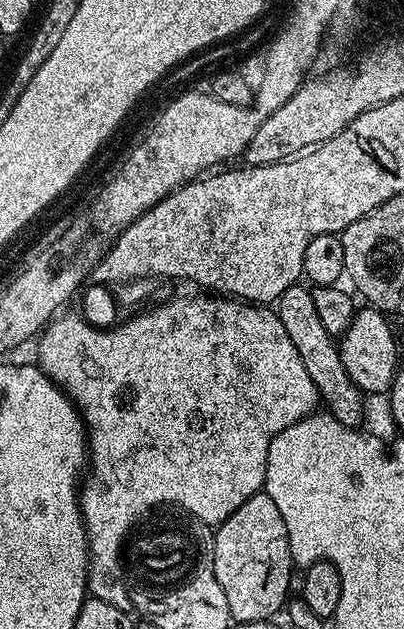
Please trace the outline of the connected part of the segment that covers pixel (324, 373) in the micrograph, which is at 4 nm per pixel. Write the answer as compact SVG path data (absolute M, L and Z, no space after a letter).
M303 283L291 285L279 296L279 300L274 302L273 308L277 319L281 319L281 327L285 327L293 347L297 347L297 355L301 355L301 363L305 363L305 371L309 371L309 379L313 379L326 412L336 417L343 425L358 426L358 421L363 417L365 394L347 374L336 338L331 337L329 331L325 331L322 326L311 289Z

